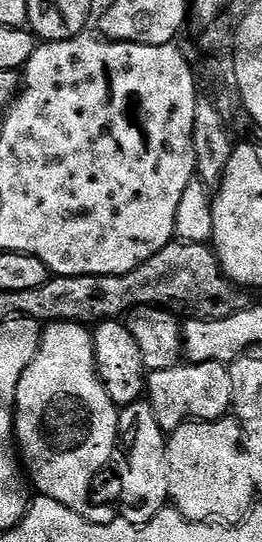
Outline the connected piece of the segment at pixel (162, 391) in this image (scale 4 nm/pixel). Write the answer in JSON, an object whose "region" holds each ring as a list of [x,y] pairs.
{"region":[[[182,362],[177,368],[148,372],[146,376],[146,403],[154,410],[154,418],[166,434],[189,422],[225,419],[232,407],[233,394],[234,382],[230,382],[228,365],[218,362]]]}

